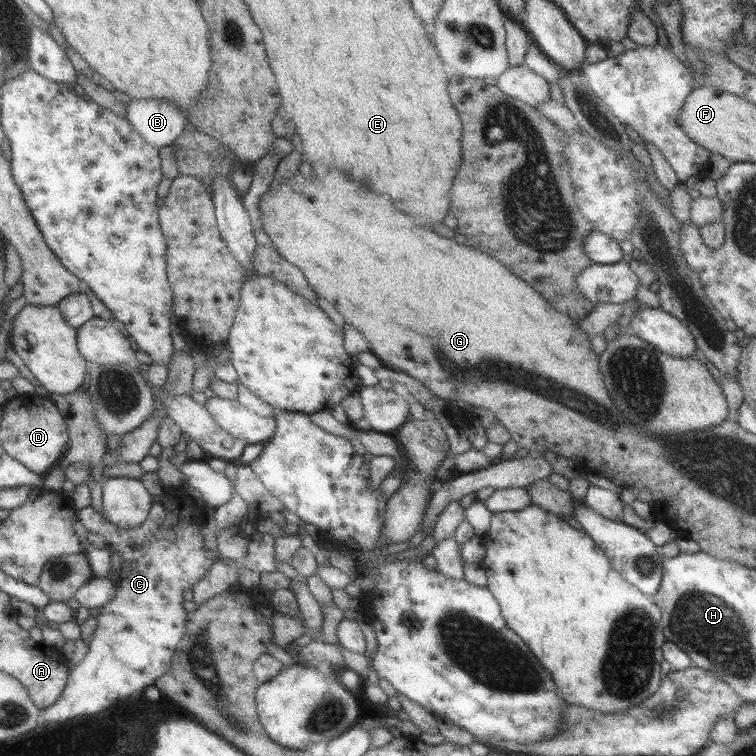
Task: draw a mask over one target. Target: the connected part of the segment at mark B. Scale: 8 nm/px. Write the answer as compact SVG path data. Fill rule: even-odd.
M141 98L132 100L126 104L125 118L133 127L133 130L141 136L141 138L154 146L155 148L170 146L170 144L183 132L185 125L188 123L186 113L179 108L175 108L175 104L169 104L165 100L157 100L157 98Z

